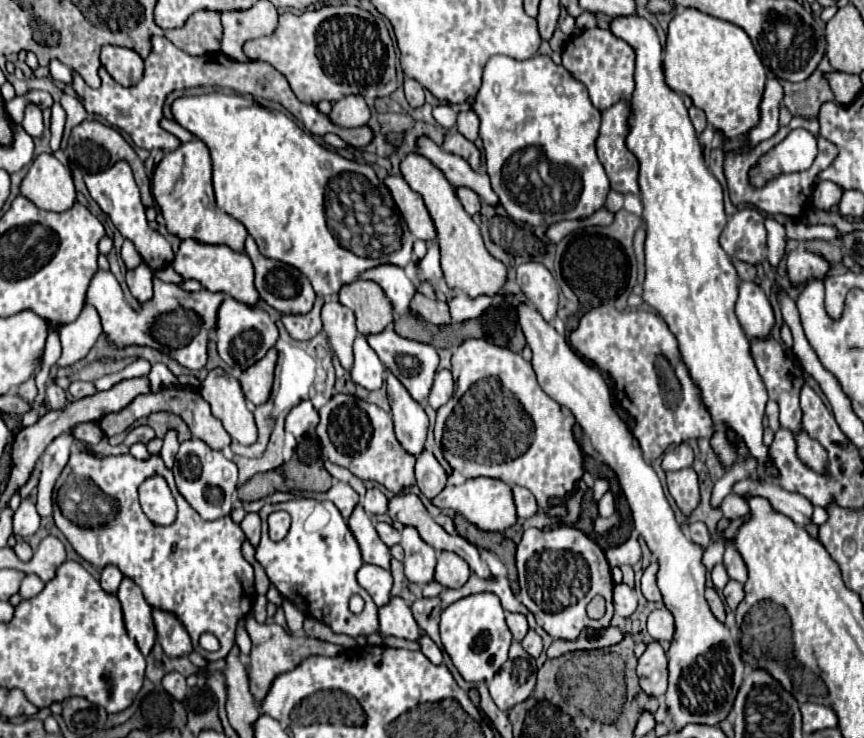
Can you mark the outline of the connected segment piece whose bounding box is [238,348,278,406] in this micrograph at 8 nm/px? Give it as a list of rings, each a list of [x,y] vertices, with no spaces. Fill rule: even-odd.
[[[270,348],[264,358],[260,358],[256,364],[246,368],[238,378],[246,400],[250,400],[254,406],[264,404],[268,400],[268,396],[270,396],[276,358],[278,358],[276,348]]]

